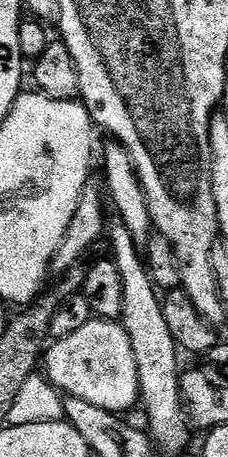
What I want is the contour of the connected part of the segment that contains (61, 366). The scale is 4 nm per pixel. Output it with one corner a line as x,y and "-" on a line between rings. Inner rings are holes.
93,318
74,334
56,340
46,352
46,375
48,381
61,393
77,400
85,400
94,406
102,406
102,410
117,414
128,414
140,400
140,379
138,378
138,362
134,360
134,346
130,334
124,329
123,323
114,320

